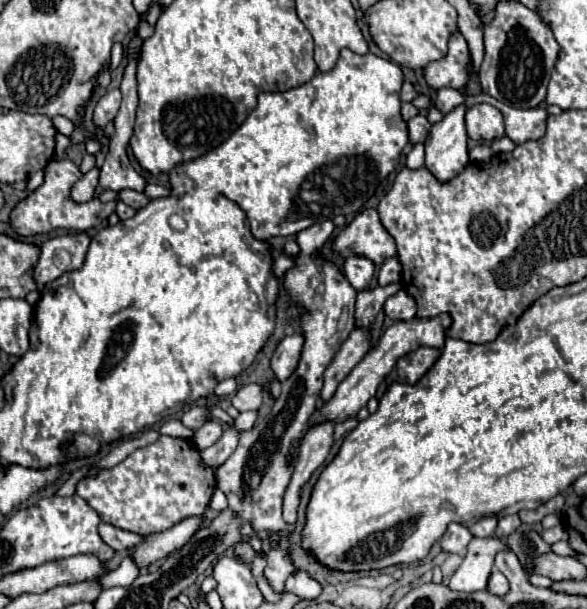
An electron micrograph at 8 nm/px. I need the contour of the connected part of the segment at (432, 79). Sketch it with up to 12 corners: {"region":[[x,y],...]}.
{"region":[[454,32],[448,54],[424,68],[434,90],[460,90],[468,82],[468,46]]}

